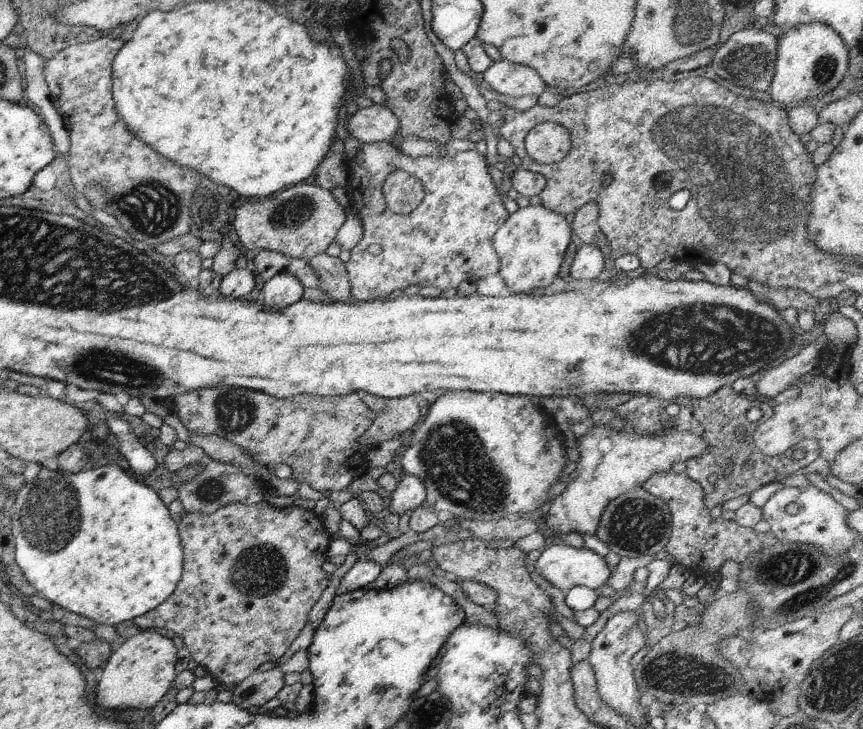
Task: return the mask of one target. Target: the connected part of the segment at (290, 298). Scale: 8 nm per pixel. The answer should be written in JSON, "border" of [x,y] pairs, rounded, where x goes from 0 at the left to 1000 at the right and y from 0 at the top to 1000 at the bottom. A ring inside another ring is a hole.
{"border":[[[322,374],[306,387],[301,414],[314,424],[328,424],[350,410],[351,390],[336,374]]]}

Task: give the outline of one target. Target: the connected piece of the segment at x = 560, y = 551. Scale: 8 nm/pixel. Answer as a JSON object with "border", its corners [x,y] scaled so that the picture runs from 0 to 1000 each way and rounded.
{"border":[[[648,742],[632,752],[620,774],[626,789],[654,812],[669,804],[691,811],[711,785],[700,764],[684,753],[669,753]]]}

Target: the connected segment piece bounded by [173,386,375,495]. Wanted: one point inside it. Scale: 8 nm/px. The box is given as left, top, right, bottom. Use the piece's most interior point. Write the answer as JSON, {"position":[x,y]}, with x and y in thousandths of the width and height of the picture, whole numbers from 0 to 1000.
{"position":[366,598]}

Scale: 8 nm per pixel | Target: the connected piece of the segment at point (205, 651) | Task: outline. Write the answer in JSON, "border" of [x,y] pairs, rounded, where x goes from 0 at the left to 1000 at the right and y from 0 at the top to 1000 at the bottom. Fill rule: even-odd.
{"border":[[[306,686],[291,693],[275,689],[264,690],[242,704],[211,702],[210,713],[205,716],[213,759],[212,786],[209,791],[209,798],[199,811],[199,815],[184,833],[176,837],[174,856],[169,853],[169,859],[162,859],[162,861],[165,864],[175,861],[178,861],[178,864],[192,864],[195,861],[202,870],[211,872],[212,882],[216,883],[216,889],[221,894],[221,903],[227,907],[227,911],[234,914],[240,923],[244,925],[255,940],[273,938],[290,927],[304,911],[324,905],[331,897],[331,892],[336,889],[336,883],[345,875],[350,861],[357,856],[357,845],[359,845],[362,831],[368,826],[382,797],[382,786],[373,782],[373,774],[381,765],[378,757],[382,738],[378,723],[375,723],[377,713],[375,706],[372,708],[365,704],[364,700],[348,697],[348,693],[322,697]]]}

